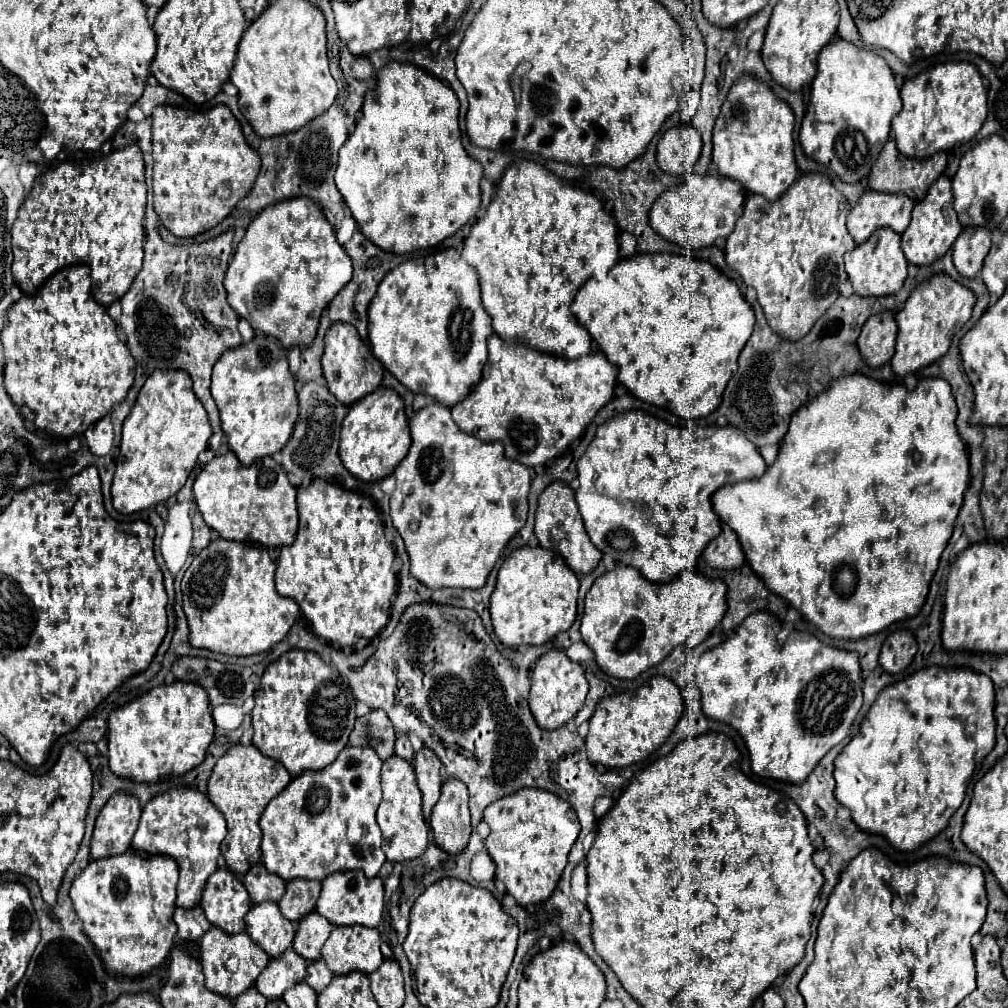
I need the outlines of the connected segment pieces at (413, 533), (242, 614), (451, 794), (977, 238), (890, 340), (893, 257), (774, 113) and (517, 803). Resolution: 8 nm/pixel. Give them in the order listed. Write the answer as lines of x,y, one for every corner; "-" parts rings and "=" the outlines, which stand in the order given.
432,404
426,406
422,410
418,410
414,414
414,418
410,420
410,436
412,436
412,446
406,454
406,458
396,466
394,470
394,478
396,478
396,488
389,498
390,516
392,516
392,524
398,530
398,534
404,540
406,552
410,556
410,572
414,576
418,576
418,580
422,580
422,584
426,584
428,588
480,588
490,570
494,568
494,564
500,558
502,548
510,542
510,538
526,524
526,514
528,514
528,490
530,490
530,472
526,466
504,458
504,448
498,442
482,442
466,432
462,432
458,428
458,424
452,420
450,416
450,408
444,408
440,404
=
224,538
212,540
198,556
194,556
182,578
182,606
188,620
190,644
228,656
260,654
278,644
294,624
300,608
294,600
278,596
274,588
276,564
268,556
268,550
254,542
230,542
=
450,778
442,784
442,794
430,816
434,842
448,854
460,854
470,838
470,812
466,786
=
964,228
952,248
956,270
964,278
976,278
992,244
992,232
986,228
=
892,312
870,316
858,338
858,350
868,366
880,368
894,356
896,332
898,328
=
882,228
874,232
866,242
858,244
852,252
848,252
844,260
846,260
848,280
852,282
852,290
858,296
880,298
886,294
894,294
898,292
898,288
902,288
908,276
908,262
900,248
900,236
890,228
=
744,76
738,80
714,126
712,162
718,174
738,180
748,192
760,194
766,200
778,200
796,180
798,168
794,160
794,112
762,82
=
522,788
490,804
484,810
484,820
490,826
486,850
496,864
496,878
506,884
506,892
520,906
546,902
556,890
568,854
580,834
580,824
570,802
548,790

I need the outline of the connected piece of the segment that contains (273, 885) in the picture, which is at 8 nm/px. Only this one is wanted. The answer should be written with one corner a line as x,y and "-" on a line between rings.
262,864
252,866
244,876
244,886
254,904
278,902
284,896
286,882
280,876
270,874

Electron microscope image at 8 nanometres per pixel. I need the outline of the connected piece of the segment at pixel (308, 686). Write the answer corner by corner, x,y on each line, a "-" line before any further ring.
290,650
264,670
260,688
256,692
256,704
252,710
252,726
254,726
252,742
264,756
282,762
292,778
300,776
304,770
322,770
328,764
332,764
338,752
348,744
348,736
356,720
354,704
356,700
348,684
316,652

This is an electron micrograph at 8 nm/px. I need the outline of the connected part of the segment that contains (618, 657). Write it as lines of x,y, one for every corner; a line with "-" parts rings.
618,566
606,572
604,576
596,578
592,588
588,590
580,634
582,640
592,648
596,664
600,666
602,672
614,678
634,680
644,670
660,664
676,646
686,644
688,640
692,646
704,642
708,634
718,626
724,614
726,614
726,584
722,580
710,580
692,570
686,570
670,582
654,584
646,582
634,568

